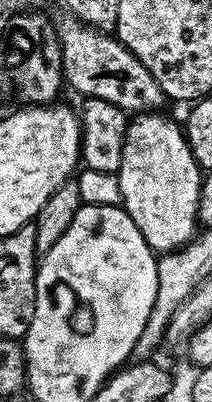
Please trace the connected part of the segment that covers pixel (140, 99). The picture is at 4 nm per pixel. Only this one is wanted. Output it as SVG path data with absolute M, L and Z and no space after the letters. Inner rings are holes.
M71 21L64 31L61 31L61 46L63 48L63 78L68 88L79 94L79 97L109 101L109 105L117 105L128 113L151 113L165 103L161 85L154 80L149 70L133 55L114 34L97 31L93 27L85 27L78 21Z

